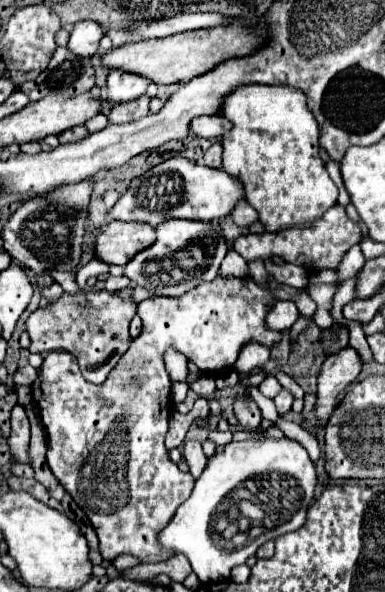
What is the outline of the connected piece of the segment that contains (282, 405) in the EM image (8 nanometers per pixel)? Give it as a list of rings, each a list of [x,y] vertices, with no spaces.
[[[280,390],[278,392],[278,396],[274,398],[274,404],[276,404],[276,410],[278,410],[278,416],[280,418],[284,418],[290,412],[292,402],[294,402],[294,398],[290,396],[290,392],[286,392],[286,390]]]

